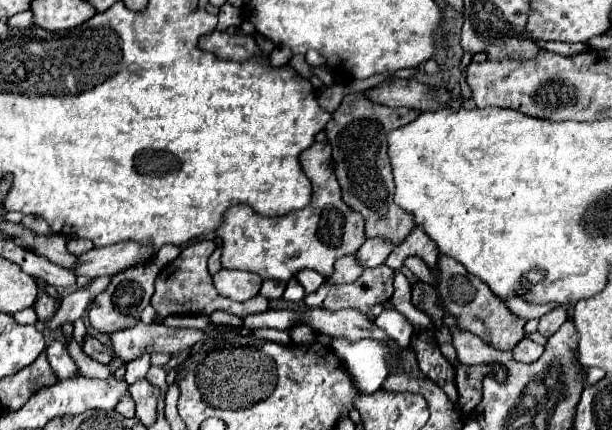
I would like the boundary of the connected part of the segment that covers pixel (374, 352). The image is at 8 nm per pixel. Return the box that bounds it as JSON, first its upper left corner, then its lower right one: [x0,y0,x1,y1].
[332,339,394,395]

